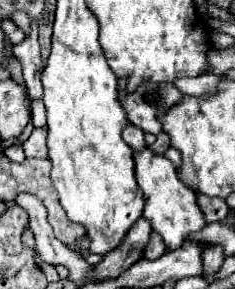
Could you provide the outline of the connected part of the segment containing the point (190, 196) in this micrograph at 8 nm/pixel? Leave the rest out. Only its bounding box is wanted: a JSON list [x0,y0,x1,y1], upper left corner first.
[133,148,207,250]

